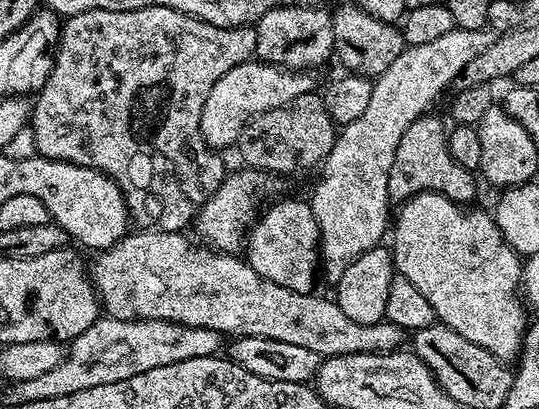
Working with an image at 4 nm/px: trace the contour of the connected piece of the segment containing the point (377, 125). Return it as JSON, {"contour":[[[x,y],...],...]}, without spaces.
{"contour":[[[454,28],[439,40],[429,44],[406,45],[405,50],[391,63],[391,68],[387,68],[387,72],[380,74],[373,82],[371,100],[367,104],[367,109],[359,116],[359,120],[351,120],[351,124],[340,127],[335,144],[320,167],[321,179],[313,190],[313,198],[311,197],[317,230],[321,234],[319,258],[323,263],[323,278],[326,278],[329,284],[336,284],[348,266],[359,256],[363,256],[363,252],[382,245],[381,237],[384,234],[386,237],[391,226],[391,210],[389,214],[391,199],[387,192],[387,176],[391,176],[391,160],[395,160],[395,148],[399,148],[399,140],[403,140],[403,132],[407,132],[413,121],[432,107],[429,105],[452,82],[456,83],[460,79],[467,64],[475,60],[479,52],[483,52],[493,43],[495,34],[491,30]]]}

